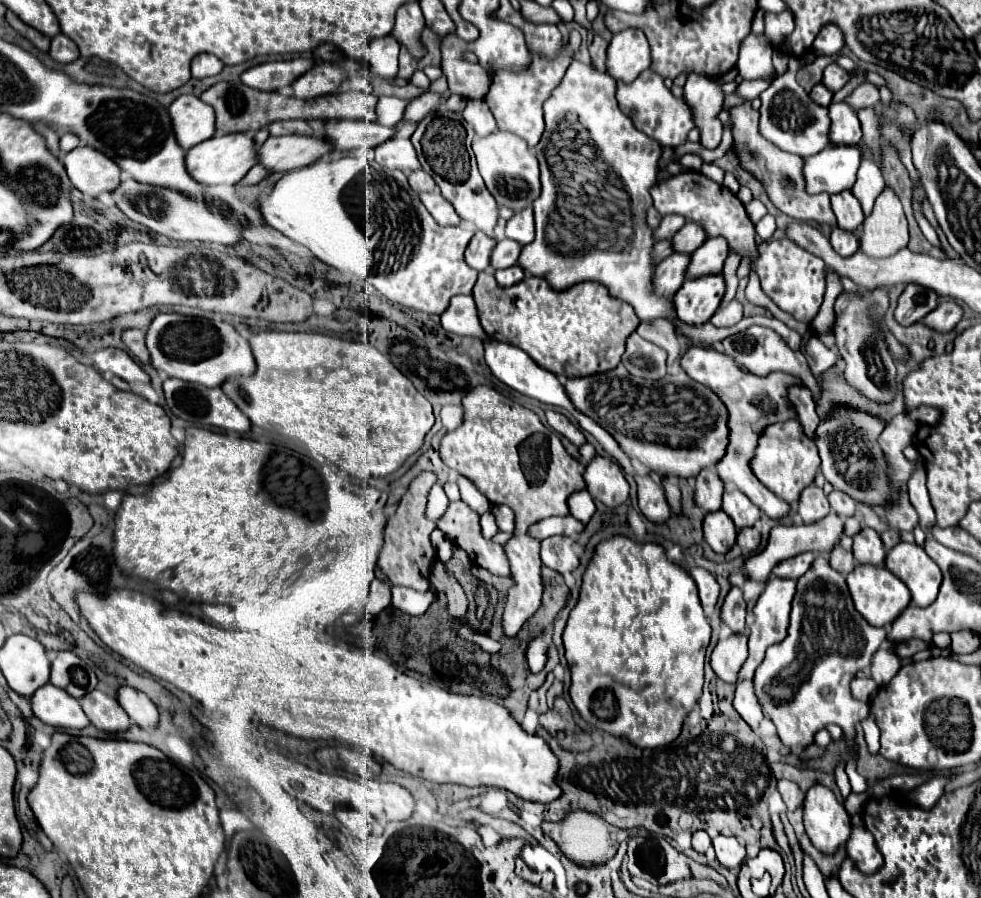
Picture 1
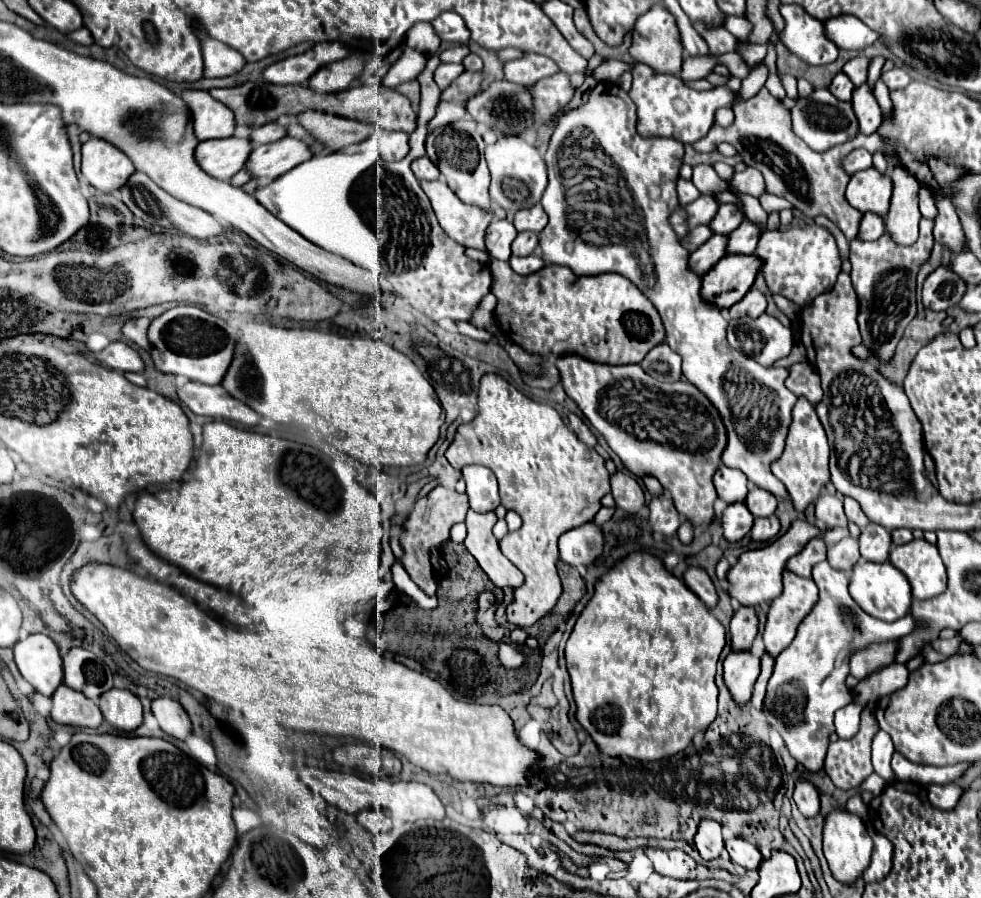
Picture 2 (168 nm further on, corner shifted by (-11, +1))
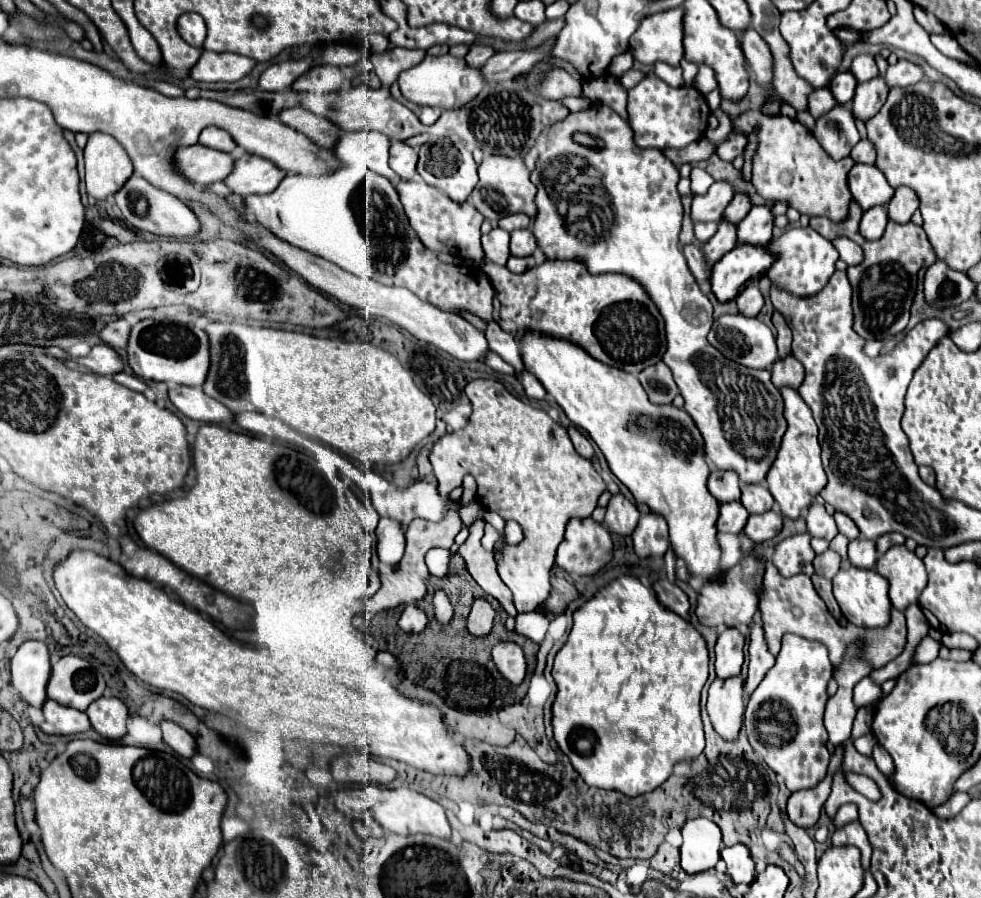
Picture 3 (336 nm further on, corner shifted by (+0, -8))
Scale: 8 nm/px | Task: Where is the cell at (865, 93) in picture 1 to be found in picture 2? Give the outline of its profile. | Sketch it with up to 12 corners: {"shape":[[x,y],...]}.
{"shape":[[893,67],[883,73],[887,87],[903,89],[911,83],[905,69]]}

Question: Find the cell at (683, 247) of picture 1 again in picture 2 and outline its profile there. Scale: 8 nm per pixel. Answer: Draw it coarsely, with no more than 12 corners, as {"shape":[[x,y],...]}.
{"shape":[[721,205],[709,223],[713,233],[729,235],[743,221],[735,205]]}

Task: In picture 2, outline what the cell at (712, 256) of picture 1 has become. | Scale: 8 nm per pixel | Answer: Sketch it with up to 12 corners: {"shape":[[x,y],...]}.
{"shape":[[743,221],[729,233],[727,253],[753,253],[765,229]]}

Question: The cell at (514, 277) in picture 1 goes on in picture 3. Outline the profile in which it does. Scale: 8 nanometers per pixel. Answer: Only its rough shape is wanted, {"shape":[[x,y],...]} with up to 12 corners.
{"shape":[[510,256],[506,262],[512,274],[534,268],[534,258]]}

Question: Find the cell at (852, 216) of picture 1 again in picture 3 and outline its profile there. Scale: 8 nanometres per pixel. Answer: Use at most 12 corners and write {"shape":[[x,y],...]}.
{"shape":[[856,164],[848,190],[862,210],[884,206],[892,188],[876,166]]}

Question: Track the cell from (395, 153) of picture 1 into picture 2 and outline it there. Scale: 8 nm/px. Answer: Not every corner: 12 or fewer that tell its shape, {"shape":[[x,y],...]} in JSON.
{"shape":[[377,129],[363,147],[375,147],[383,161],[409,153],[409,135]]}

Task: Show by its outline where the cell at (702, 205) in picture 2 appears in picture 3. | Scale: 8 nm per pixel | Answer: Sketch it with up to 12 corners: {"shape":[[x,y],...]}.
{"shape":[[714,182],[692,198],[692,222],[720,222],[732,200],[728,182]]}

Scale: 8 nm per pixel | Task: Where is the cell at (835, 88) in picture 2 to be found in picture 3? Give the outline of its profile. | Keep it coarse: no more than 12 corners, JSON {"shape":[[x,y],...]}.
{"shape":[[848,72],[836,74],[828,86],[838,104],[852,100],[856,80]]}

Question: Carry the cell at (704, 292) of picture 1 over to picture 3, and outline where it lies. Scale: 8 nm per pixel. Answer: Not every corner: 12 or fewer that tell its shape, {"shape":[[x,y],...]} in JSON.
{"shape":[[736,246],[712,266],[718,302],[734,300],[772,266],[766,248]]}

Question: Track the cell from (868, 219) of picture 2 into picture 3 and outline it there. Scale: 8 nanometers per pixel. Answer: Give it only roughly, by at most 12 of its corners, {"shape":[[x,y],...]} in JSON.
{"shape":[[884,206],[862,214],[860,234],[866,240],[878,240],[888,224]]}

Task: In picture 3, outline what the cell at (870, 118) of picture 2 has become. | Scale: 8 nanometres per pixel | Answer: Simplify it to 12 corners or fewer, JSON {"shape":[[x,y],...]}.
{"shape":[[882,78],[858,84],[854,120],[866,122],[888,96]]}

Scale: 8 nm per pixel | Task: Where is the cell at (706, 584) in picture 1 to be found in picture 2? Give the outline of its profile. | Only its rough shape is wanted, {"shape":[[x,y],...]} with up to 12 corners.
{"shape":[[689,567],[683,583],[713,609],[715,585],[701,567]]}

